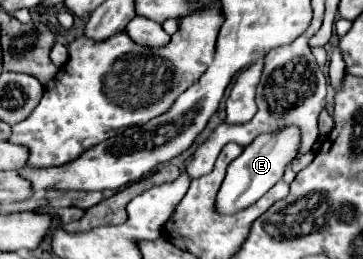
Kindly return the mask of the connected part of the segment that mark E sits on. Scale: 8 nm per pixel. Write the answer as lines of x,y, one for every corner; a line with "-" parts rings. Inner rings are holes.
288,127
286,131
280,131
278,135
260,135
260,139
254,139
254,143
250,143
242,151
242,155
228,165
226,179
216,199
218,212
237,213
240,209
256,203
256,199
260,199
270,187
274,187
282,179
286,165
296,155
296,149
298,149
298,129
296,127

